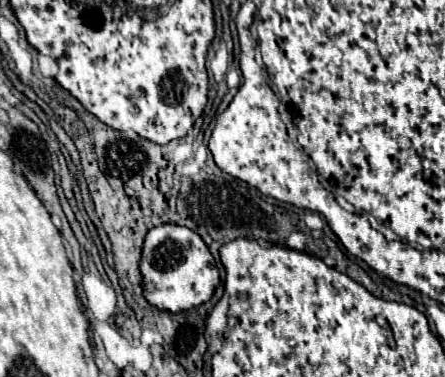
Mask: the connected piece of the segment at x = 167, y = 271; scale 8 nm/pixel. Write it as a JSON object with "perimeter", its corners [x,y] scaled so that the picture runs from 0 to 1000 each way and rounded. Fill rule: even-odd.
{"perimeter":[[[380,592],[344,602],[330,618],[312,719],[321,724],[321,788],[335,798],[335,809],[384,830],[402,830],[470,798],[492,756],[492,719],[456,634],[420,602]]]}

